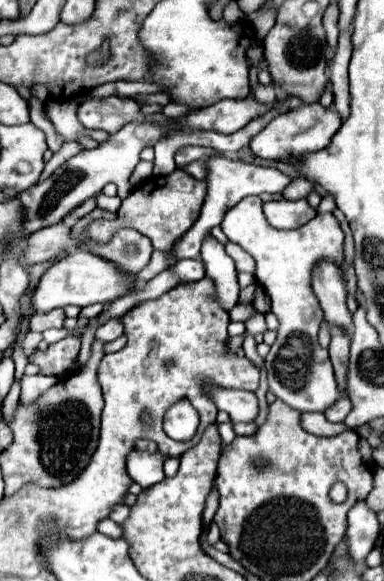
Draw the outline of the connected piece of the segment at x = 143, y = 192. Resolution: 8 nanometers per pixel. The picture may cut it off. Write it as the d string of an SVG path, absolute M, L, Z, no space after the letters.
M174 170L168 176L152 176L144 180L138 188L134 188L126 200L122 200L122 206L116 212L116 220L92 220L84 232L92 242L104 244L112 238L112 232L118 232L122 228L134 228L148 236L156 250L172 252L178 238L182 238L196 222L204 198L206 182L192 178L184 170Z

